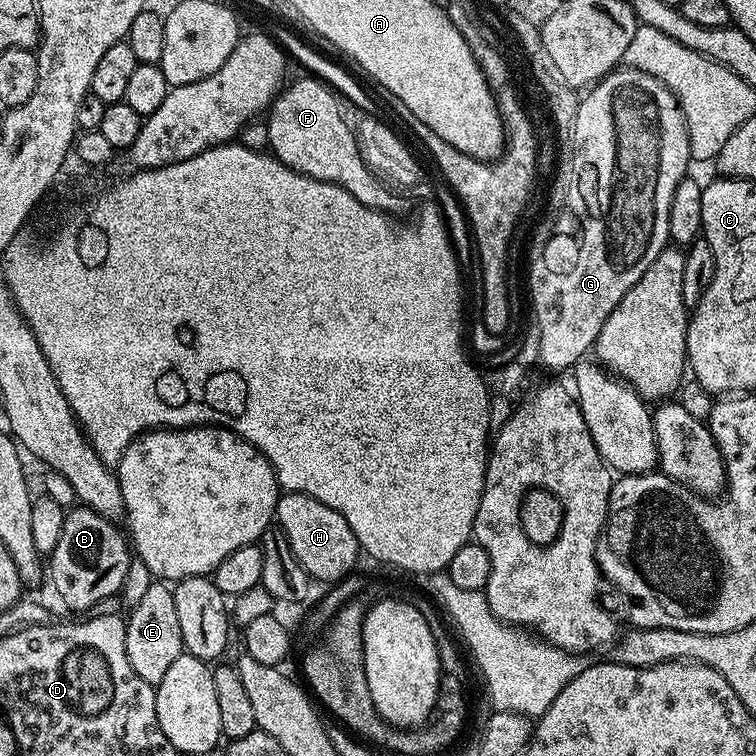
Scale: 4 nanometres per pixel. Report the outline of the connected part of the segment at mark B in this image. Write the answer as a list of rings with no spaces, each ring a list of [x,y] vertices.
[[[72,506],[65,511],[62,532],[58,537],[57,546],[50,553],[50,580],[52,576],[52,584],[66,607],[87,610],[96,602],[101,602],[102,598],[109,598],[110,595],[117,595],[121,591],[119,588],[128,576],[128,567],[131,566],[132,560],[134,564],[134,556],[125,533],[121,529],[120,533],[116,527],[107,516],[98,514],[92,508]]]

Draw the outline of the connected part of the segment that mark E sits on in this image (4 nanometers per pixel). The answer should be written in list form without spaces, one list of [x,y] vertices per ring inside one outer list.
[[[152,582],[148,589],[136,600],[132,613],[127,613],[124,629],[126,630],[126,658],[134,666],[134,674],[148,685],[155,686],[162,682],[166,670],[170,670],[174,658],[185,655],[182,642],[182,625],[178,623],[178,610],[174,607],[172,588],[164,582]]]

